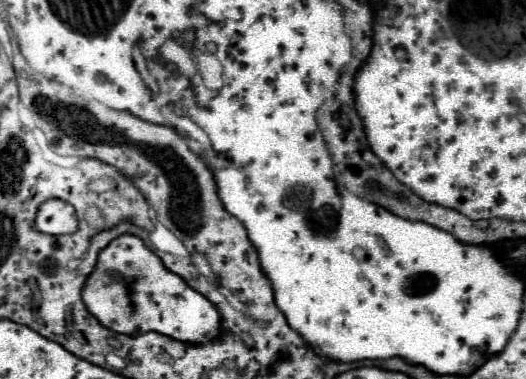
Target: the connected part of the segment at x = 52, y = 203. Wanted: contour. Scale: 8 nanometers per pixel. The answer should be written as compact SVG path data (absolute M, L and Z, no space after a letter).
M48 200L40 206L36 216L36 228L46 234L68 234L78 226L74 208L60 200Z

